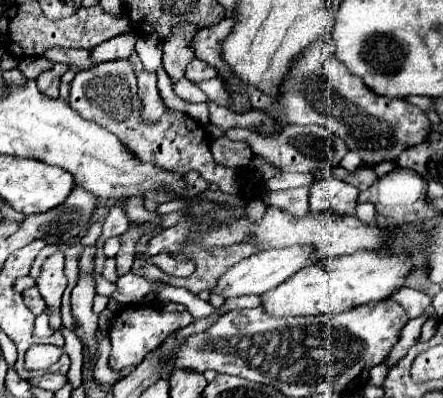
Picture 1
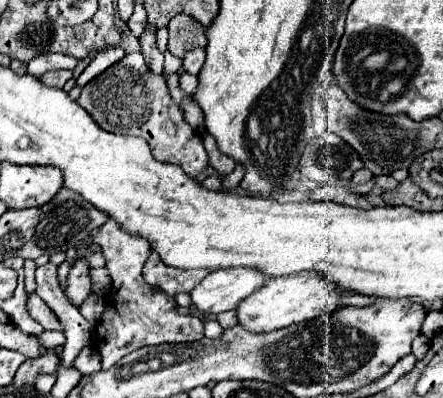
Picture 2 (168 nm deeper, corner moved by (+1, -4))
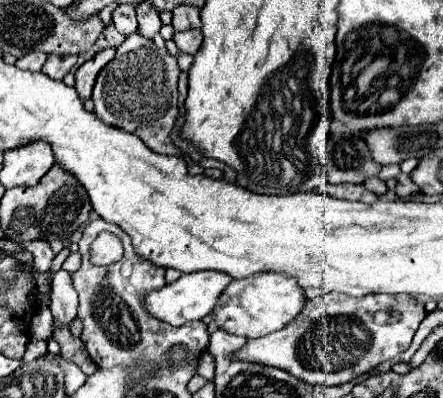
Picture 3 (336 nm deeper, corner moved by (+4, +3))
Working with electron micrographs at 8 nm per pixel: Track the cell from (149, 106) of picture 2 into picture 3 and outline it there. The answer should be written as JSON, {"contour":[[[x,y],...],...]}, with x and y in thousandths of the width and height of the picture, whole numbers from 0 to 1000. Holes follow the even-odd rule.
{"contour":[[[298,83],[262,123],[262,143],[217,193],[208,224],[212,284],[244,314],[312,339],[348,384],[415,394],[384,349],[384,329],[402,294],[402,188],[406,173],[384,133],[357,123],[348,103]]]}

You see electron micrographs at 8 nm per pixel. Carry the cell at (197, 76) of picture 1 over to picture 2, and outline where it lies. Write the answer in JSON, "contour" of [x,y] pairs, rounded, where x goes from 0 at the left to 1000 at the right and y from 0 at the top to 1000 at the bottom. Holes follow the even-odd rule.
{"contour":[[[436,121],[413,146],[413,171],[427,186],[449,186],[449,176],[458,171],[458,161],[463,161],[463,126],[458,121]]]}

